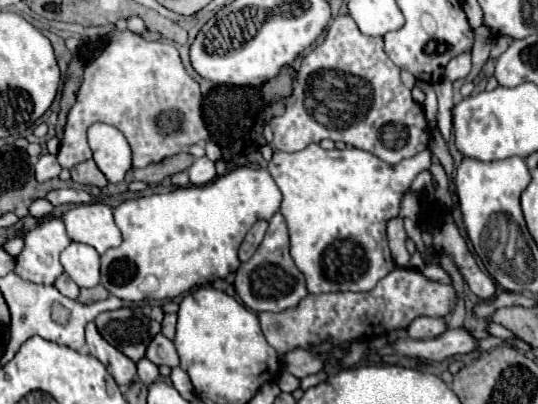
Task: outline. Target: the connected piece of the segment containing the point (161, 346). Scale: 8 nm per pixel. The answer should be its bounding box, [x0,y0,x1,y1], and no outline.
[147,335,179,367]

